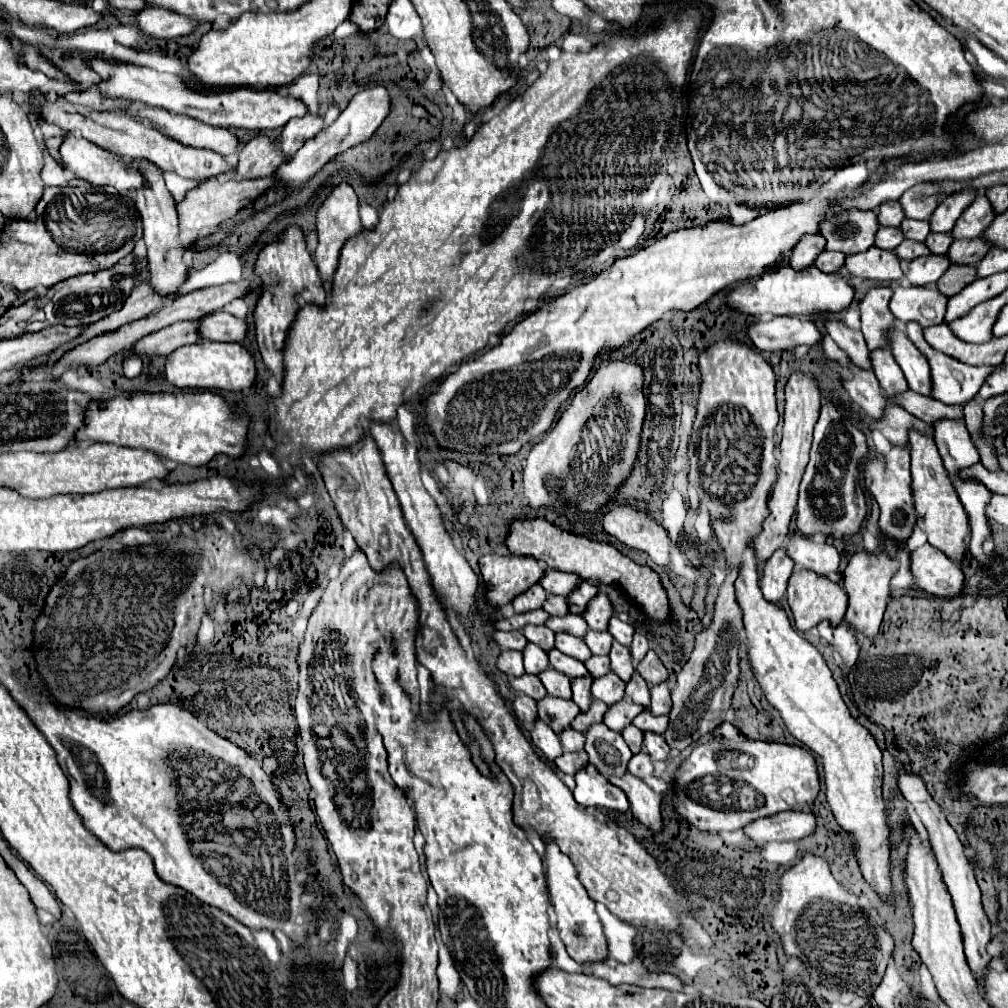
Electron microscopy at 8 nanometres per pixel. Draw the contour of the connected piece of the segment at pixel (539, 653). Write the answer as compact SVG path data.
M526 644L522 654L524 654L524 670L528 674L542 672L542 670L546 670L550 666L548 660L546 660L546 652L542 648L538 648L536 644Z

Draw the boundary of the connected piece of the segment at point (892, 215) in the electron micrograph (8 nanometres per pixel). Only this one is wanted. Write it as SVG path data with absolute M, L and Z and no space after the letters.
M890 200L890 202L882 202L878 206L878 222L880 226L892 226L898 228L898 224L904 220L902 216L902 206L898 204L898 200Z

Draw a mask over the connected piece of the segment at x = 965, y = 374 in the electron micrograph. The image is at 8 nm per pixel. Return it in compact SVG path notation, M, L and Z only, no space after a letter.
M910 322L910 324L906 324L906 336L914 342L914 346L924 354L924 358L928 360L928 364L930 364L930 380L932 380L932 388L930 388L930 398L934 398L934 400L940 400L940 402L944 402L944 404L966 404L966 400L970 400L970 396L976 396L978 394L978 390L980 390L980 386L984 384L984 380L986 380L986 376L994 370L992 366L966 366L966 364L962 364L962 362L958 362L958 360L952 360L952 358L948 358L946 354L942 354L942 352L938 352L938 350L934 350L934 348L930 348L928 344L926 344L926 340L924 340L924 336L922 336L922 328L918 328L918 324L914 324L914 322Z

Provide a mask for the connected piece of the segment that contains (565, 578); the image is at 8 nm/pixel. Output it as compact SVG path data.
M544 568L542 578L538 580L540 586L544 586L544 590L548 594L560 594L560 596L568 596L576 586L578 586L578 576L570 574L570 572L562 572L556 568Z

